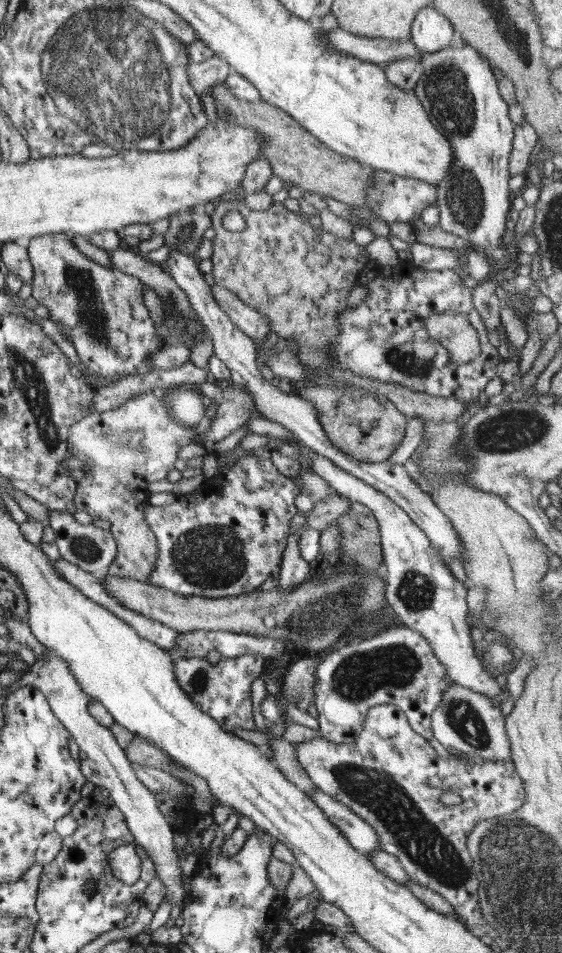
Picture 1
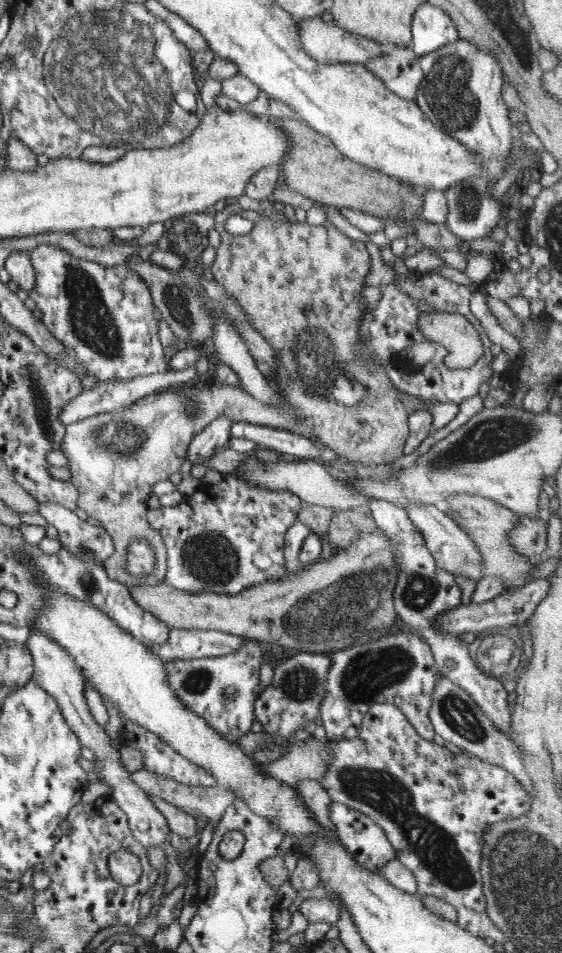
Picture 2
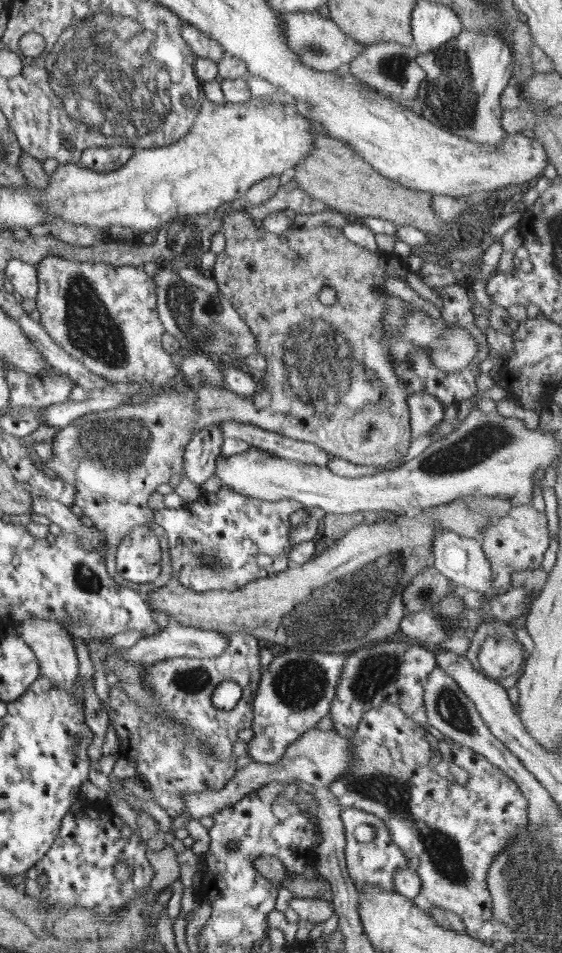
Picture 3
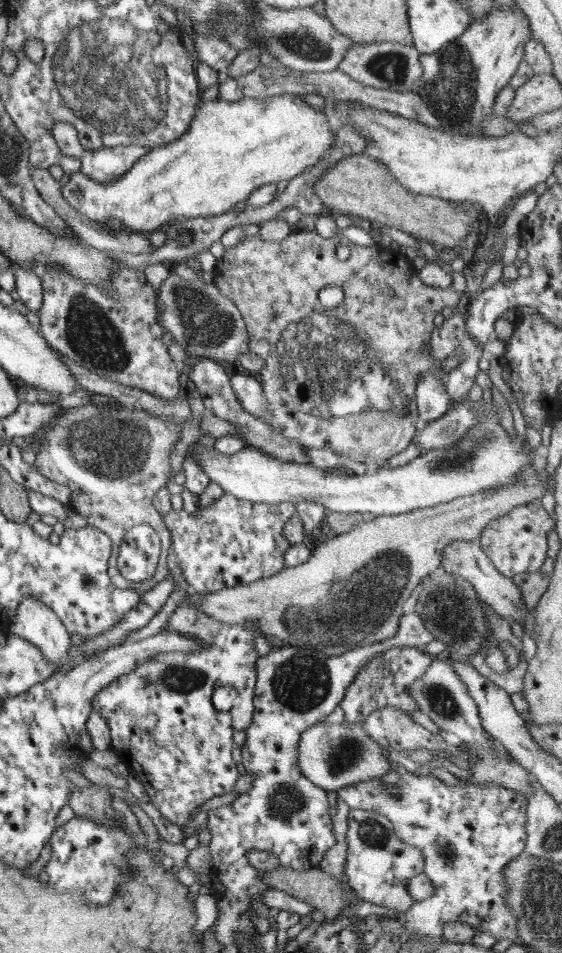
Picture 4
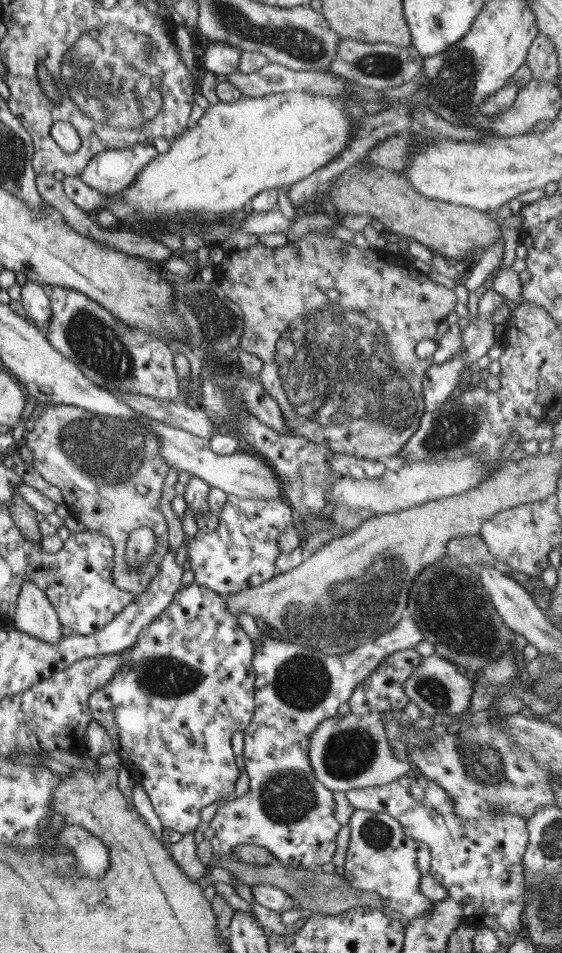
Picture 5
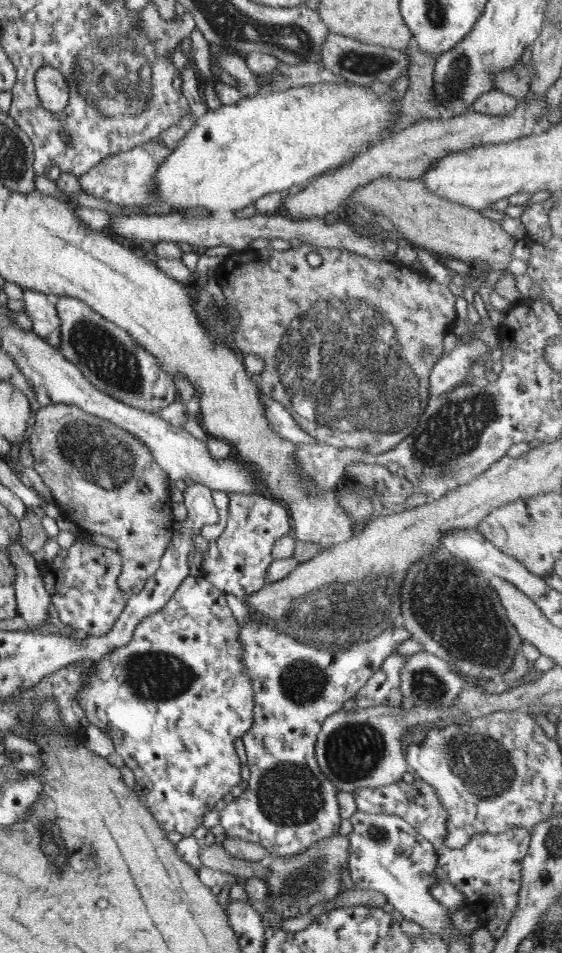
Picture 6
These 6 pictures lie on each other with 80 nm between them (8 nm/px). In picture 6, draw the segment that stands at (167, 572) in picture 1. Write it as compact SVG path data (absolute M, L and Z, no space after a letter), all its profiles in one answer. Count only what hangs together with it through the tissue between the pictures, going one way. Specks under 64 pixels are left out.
M226 493L226 495L228 498L226 525L215 540L208 542L207 551L201 553L200 575L224 595L243 598L245 595L257 592L265 584L265 573L272 562L273 543L281 536L290 533L291 520L286 508L275 499L259 494Z

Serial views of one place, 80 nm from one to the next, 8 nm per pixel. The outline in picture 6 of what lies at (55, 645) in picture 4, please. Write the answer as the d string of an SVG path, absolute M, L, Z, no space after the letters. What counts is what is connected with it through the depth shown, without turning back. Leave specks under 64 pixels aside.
M18 540L8 546L9 564L13 566L13 594L16 613L27 627L41 627L48 622L47 607L50 597L45 591L41 572L30 553Z

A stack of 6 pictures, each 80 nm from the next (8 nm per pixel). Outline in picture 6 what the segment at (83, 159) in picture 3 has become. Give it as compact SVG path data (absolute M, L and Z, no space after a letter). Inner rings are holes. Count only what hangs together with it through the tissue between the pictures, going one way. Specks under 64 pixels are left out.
M189 112L179 123L171 126L167 131L161 131L158 138L136 145L127 152L109 156L78 177L80 190L95 198L103 198L107 202L118 204L133 210L133 212L139 212L141 206L147 206L147 204L158 200L158 196L154 196L152 174L161 166L161 162L171 154L173 148L177 146L177 141L181 140L193 126L195 126L195 120ZM157 140L161 140L163 143L157 143Z

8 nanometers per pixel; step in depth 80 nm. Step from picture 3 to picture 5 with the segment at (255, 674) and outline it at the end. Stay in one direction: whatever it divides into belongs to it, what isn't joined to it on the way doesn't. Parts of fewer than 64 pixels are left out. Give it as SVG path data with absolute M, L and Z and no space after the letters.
M195 581L184 586L173 596L171 603L156 616L153 622L145 625L135 643L131 648L122 651L124 665L116 672L101 688L94 690L89 694L87 700L88 710L93 720L96 720L109 735L112 742L112 750L120 758L120 764L129 772L130 779L144 788L152 808L164 828L170 828L184 835L190 830L195 830L199 824L199 811L204 806L225 797L229 792L233 792L235 780L239 776L237 766L235 765L235 755L231 751L229 739L233 732L242 732L247 728L253 715L254 703L254 672L251 666L251 657L254 653L251 640L247 634L241 630L237 624L236 617L227 613L225 600L222 596L197 585Z

